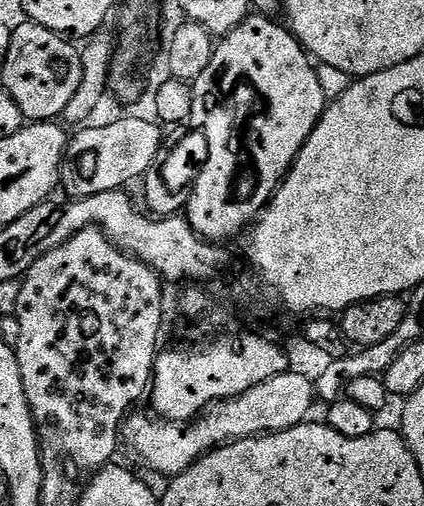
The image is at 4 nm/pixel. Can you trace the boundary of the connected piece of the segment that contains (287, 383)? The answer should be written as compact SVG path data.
M287 372L280 376L272 376L272 380L264 380L264 384L256 384L256 388L248 388L239 398L226 398L222 402L214 402L206 407L193 422L167 422L165 418L151 416L149 413L134 412L122 424L121 441L130 445L130 450L150 470L158 474L173 476L182 474L196 460L219 446L227 446L230 442L239 442L242 438L256 438L260 434L272 434L275 430L287 430L298 426L311 417L310 409L316 403L316 386L302 374Z

